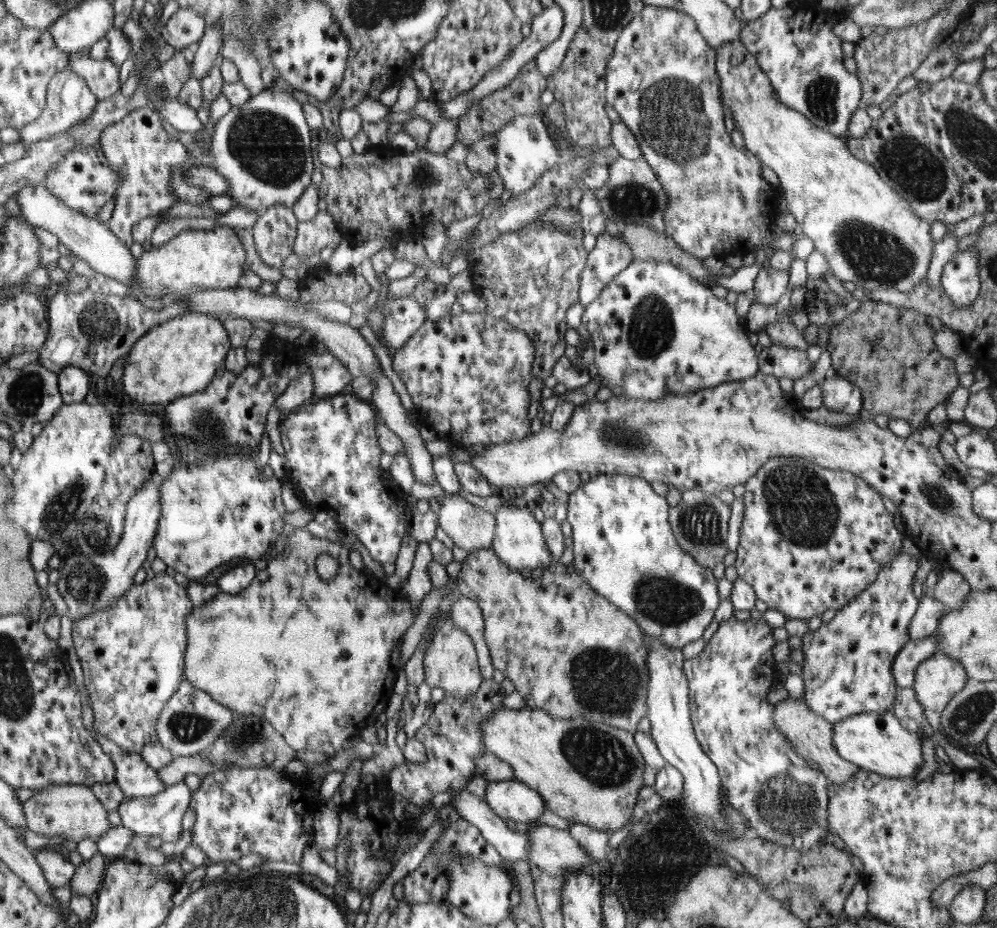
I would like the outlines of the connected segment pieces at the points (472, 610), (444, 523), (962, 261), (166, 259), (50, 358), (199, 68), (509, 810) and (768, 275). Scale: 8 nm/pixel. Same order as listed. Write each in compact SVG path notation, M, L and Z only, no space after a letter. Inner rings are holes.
M457 595L452 604L450 614L453 623L466 634L473 638L478 654L478 666L484 680L493 678L494 666L490 656L488 643L485 641L485 619L481 607L474 599L466 598L464 595Z
M447 494L441 505L435 505L437 524L452 538L455 548L464 551L488 549L495 537L495 514L476 507L461 494Z
M968 246L966 250L957 252L942 270L941 287L959 309L971 305L981 289L978 254L974 247Z
M227 225L214 230L183 231L179 236L162 246L144 251L136 259L133 286L136 294L148 298L162 295L187 295L200 289L227 289L237 286L246 265L246 252L233 228Z
M58 292L49 301L50 333L42 345L38 361L56 374L67 366L83 368L90 376L106 377L112 364L124 357L140 337L147 333L144 303L128 296L93 292Z
M219 20L206 25L205 36L198 42L198 49L191 64L191 76L199 81L219 58L219 50L223 46L223 32L219 28L220 25Z
M516 779L490 782L488 787L486 787L486 797L484 800L502 819L512 819L522 826L538 822L546 808L545 800L537 790L526 786L526 783Z
M772 268L762 270L756 277L752 297L754 302L763 304L765 308L778 302L778 299L787 290L790 270Z

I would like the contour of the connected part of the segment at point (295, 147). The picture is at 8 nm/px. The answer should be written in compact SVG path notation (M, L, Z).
M264 89L218 120L211 145L213 168L228 182L226 195L244 209L264 212L275 205L292 208L310 187L312 146L300 104L291 94Z

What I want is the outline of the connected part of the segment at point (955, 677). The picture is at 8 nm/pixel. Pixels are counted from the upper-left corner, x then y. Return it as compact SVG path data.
M936 652L916 668L914 694L924 710L924 721L931 729L940 730L940 716L950 700L964 689L968 682L961 662Z

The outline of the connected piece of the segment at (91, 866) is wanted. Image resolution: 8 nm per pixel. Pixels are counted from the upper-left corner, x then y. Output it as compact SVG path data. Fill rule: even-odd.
M100 852L89 860L83 860L78 865L77 873L71 881L72 893L80 896L90 897L100 888L106 870L106 860Z

